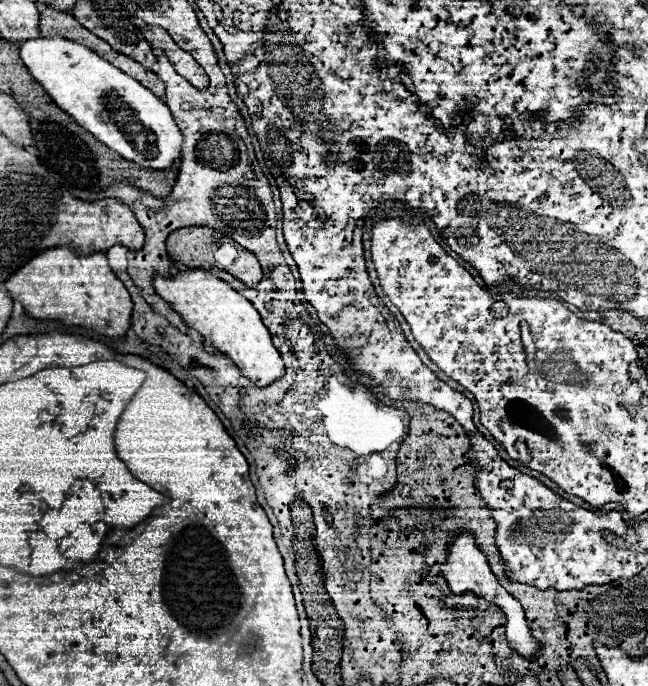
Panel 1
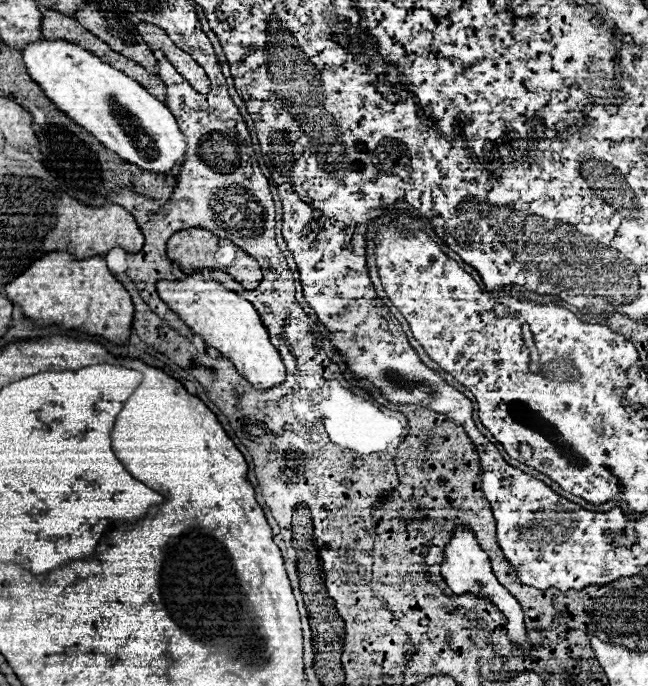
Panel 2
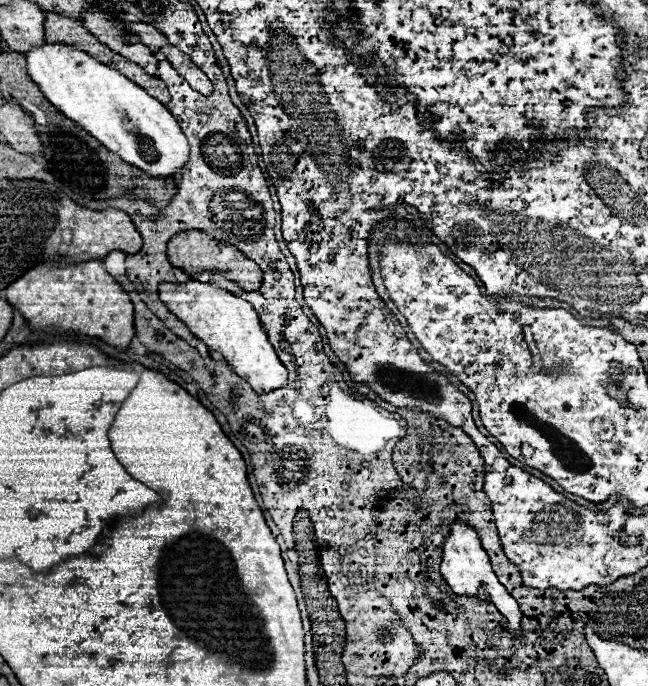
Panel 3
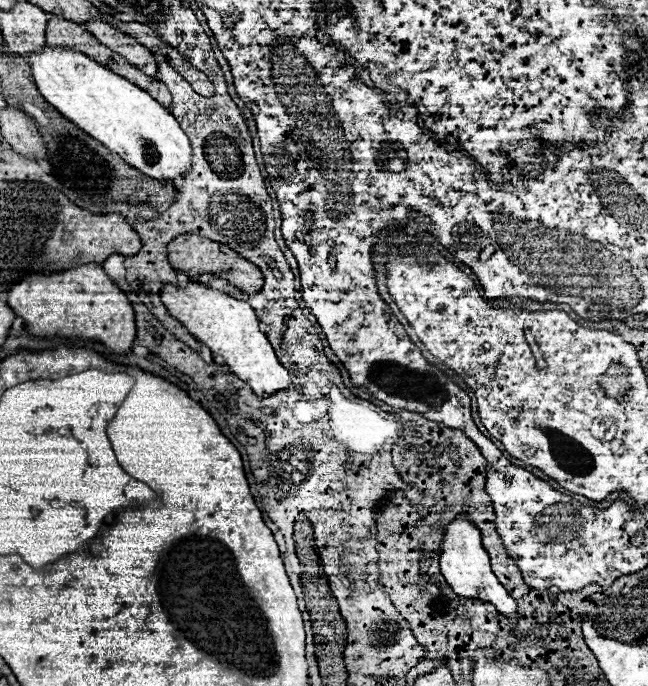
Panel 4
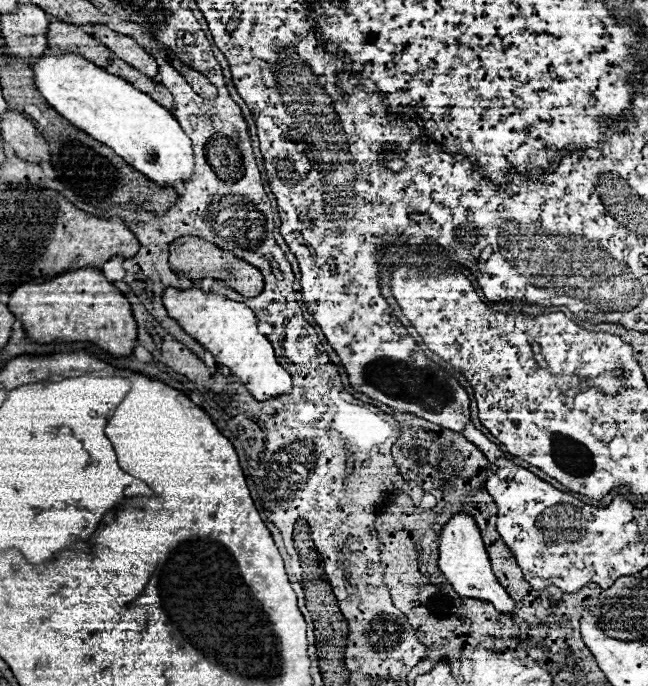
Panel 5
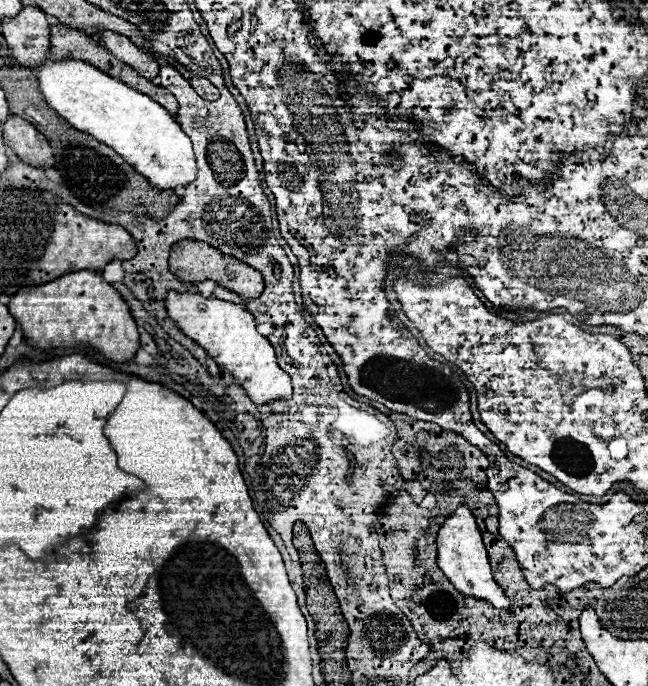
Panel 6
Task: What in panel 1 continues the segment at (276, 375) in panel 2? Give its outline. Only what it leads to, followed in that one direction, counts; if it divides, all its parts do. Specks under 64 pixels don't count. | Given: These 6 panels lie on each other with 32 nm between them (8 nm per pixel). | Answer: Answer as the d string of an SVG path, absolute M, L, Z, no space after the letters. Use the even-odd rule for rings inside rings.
M188 268L170 278L154 276L154 288L190 328L208 338L214 348L220 348L220 352L240 368L242 376L256 382L256 386L268 386L284 376L284 362L276 360L278 354L272 344L272 336L262 324L260 314L250 300L230 288L224 280L204 268Z

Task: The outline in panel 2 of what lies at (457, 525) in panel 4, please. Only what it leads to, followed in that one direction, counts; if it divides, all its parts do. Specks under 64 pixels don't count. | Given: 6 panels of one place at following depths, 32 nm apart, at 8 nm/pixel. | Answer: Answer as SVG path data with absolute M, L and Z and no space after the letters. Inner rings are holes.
M456 528L454 536L450 538L446 550L446 560L442 562L442 576L446 580L446 584L452 588L454 594L474 594L478 598L484 598L492 604L498 606L498 610L508 618L506 630L508 630L508 638L520 648L520 650L532 650L526 626L524 626L524 612L518 604L518 600L496 580L492 568L490 568L490 560L488 556L482 552L482 548L476 542L476 536L466 530L466 528Z

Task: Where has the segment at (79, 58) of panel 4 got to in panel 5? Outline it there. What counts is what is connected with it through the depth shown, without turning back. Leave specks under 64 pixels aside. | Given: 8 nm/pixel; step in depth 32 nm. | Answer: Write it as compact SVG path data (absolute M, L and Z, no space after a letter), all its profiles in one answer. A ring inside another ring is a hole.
M46 50L34 60L32 70L38 90L60 116L112 148L150 180L160 186L176 186L192 176L194 154L190 138L182 132L176 118L148 94L72 52L54 54L52 50Z

